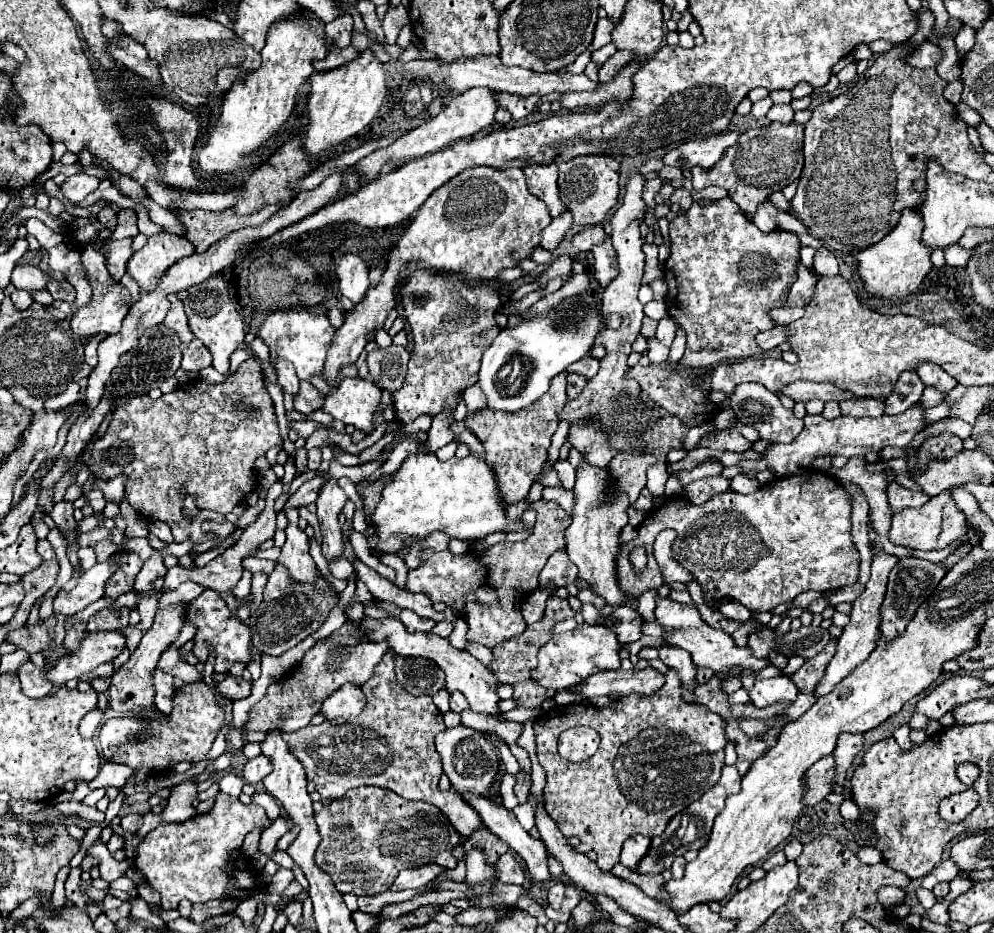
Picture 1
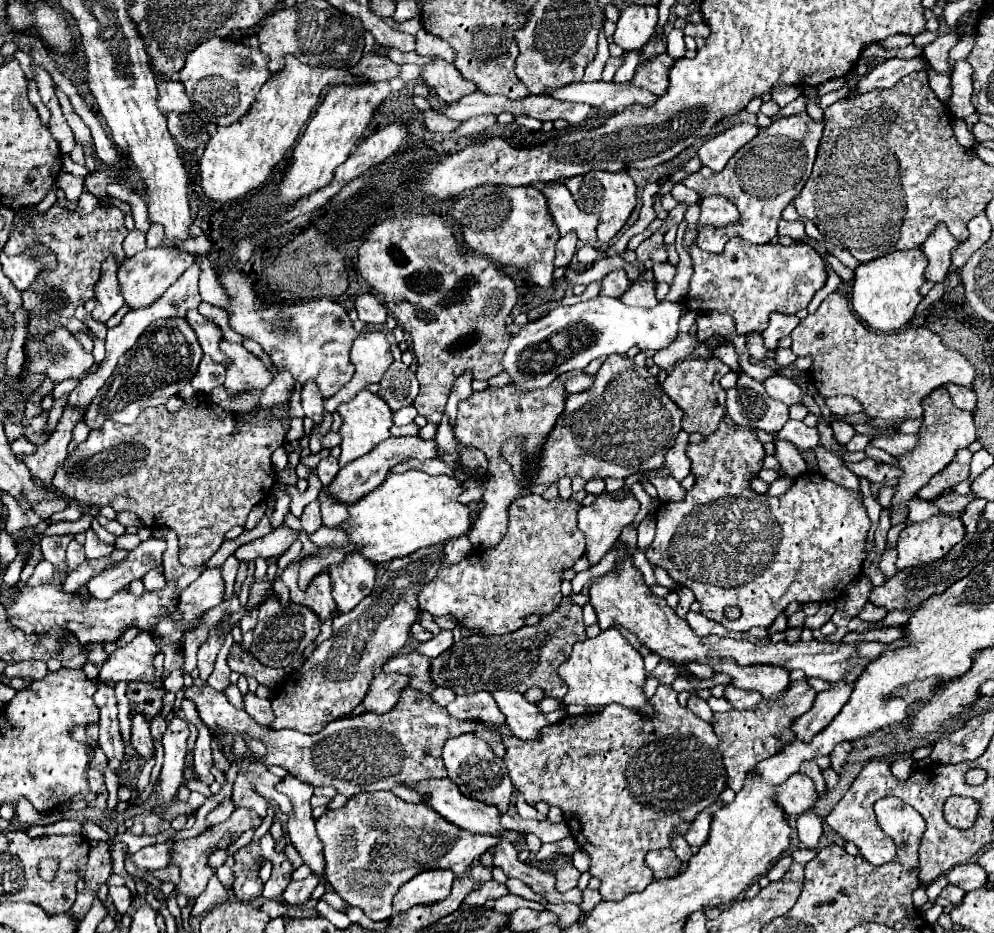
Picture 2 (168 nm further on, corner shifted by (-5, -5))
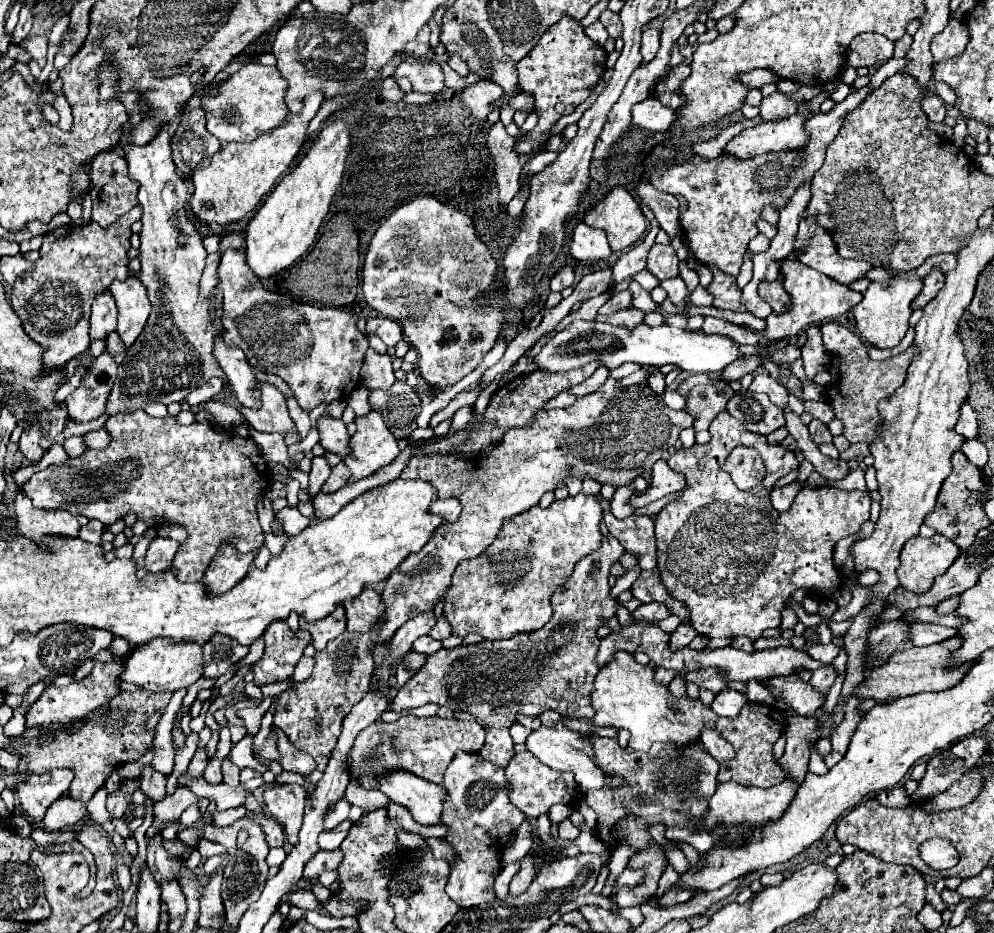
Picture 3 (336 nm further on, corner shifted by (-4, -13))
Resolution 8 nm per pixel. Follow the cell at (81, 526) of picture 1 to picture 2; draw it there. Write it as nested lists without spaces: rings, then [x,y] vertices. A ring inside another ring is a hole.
[[[122,534],[122,536],[119,536],[116,538],[116,542],[115,542],[115,549],[124,549],[124,550],[128,550],[131,551],[134,548],[136,548],[136,546],[138,546],[138,544],[140,544],[141,540],[139,539],[137,534]]]

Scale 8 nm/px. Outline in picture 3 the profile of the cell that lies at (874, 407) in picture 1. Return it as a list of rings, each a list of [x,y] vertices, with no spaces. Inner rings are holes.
[[[819,400],[819,402],[811,402],[811,404],[809,404],[809,412],[811,412],[813,418],[821,420],[823,424],[829,424],[829,422],[835,418],[833,408],[831,408],[827,402],[823,402],[823,400]]]

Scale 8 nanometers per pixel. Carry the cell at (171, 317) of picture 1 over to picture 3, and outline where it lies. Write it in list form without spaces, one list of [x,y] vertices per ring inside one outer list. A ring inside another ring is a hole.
[[[215,336],[213,356],[219,362],[219,366],[223,368],[229,388],[235,392],[237,400],[243,406],[255,408],[255,404],[259,404],[259,392],[255,392],[257,378],[255,378],[253,370],[249,368],[249,362],[247,362],[243,350],[237,346],[227,346],[221,336]]]

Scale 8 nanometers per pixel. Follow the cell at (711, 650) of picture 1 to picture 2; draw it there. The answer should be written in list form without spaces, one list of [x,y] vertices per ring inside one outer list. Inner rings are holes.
[[[722,660],[720,664],[714,664],[716,672],[730,674],[734,680],[732,684],[736,688],[744,690],[756,690],[762,694],[764,700],[780,698],[784,694],[784,688],[790,684],[790,672],[786,668],[776,666],[738,666],[732,660]]]

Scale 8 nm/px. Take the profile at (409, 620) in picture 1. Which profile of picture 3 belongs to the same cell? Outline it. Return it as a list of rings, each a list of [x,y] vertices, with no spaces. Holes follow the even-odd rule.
[[[421,636],[421,638],[415,640],[415,644],[413,644],[413,650],[415,650],[415,652],[423,652],[423,654],[427,654],[427,656],[435,654],[439,648],[441,648],[441,642],[439,642],[439,640],[433,640],[431,636]]]

